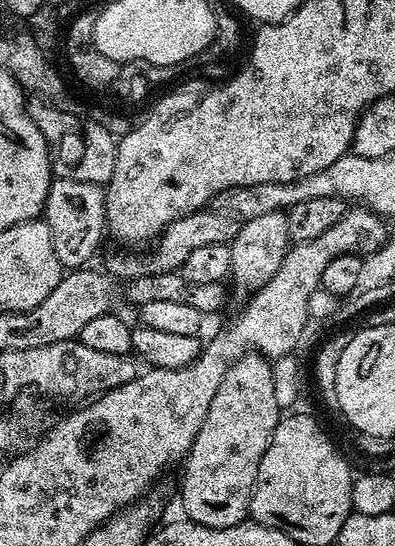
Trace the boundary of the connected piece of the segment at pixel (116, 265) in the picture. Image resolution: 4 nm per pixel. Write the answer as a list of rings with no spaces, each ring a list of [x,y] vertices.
[[[209,209],[195,211],[193,215],[185,215],[169,223],[153,246],[149,248],[151,251],[147,255],[125,255],[122,251],[112,252],[106,259],[105,270],[118,281],[119,279],[123,281],[142,279],[147,277],[146,275],[166,275],[169,271],[177,272],[184,265],[184,261],[188,261],[189,255],[195,249],[200,249],[203,245],[231,243],[236,237],[239,226],[239,220],[233,219],[231,215]]]

